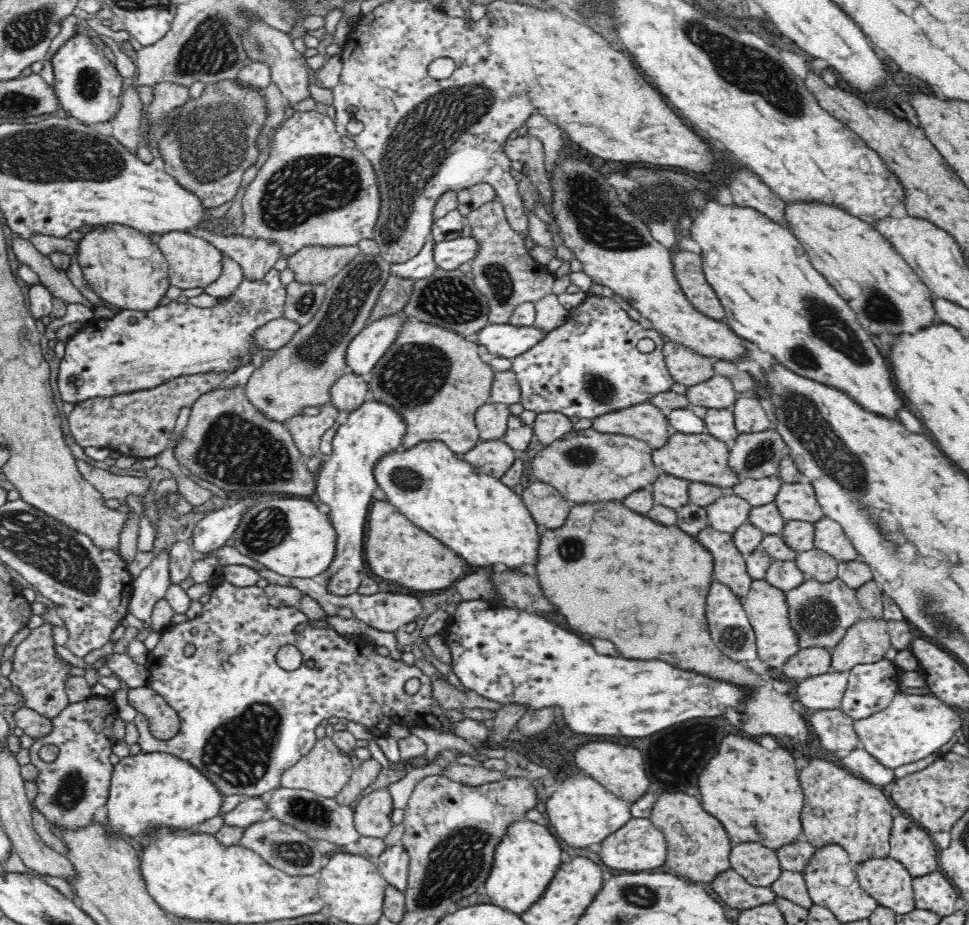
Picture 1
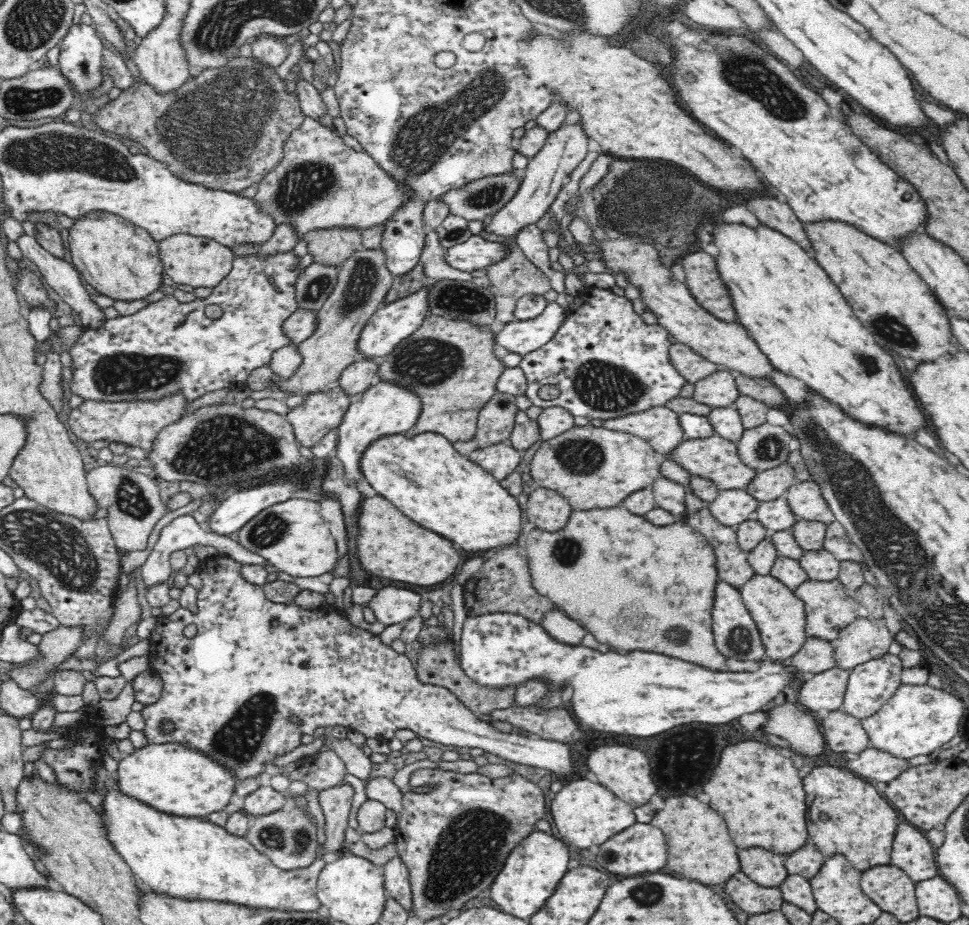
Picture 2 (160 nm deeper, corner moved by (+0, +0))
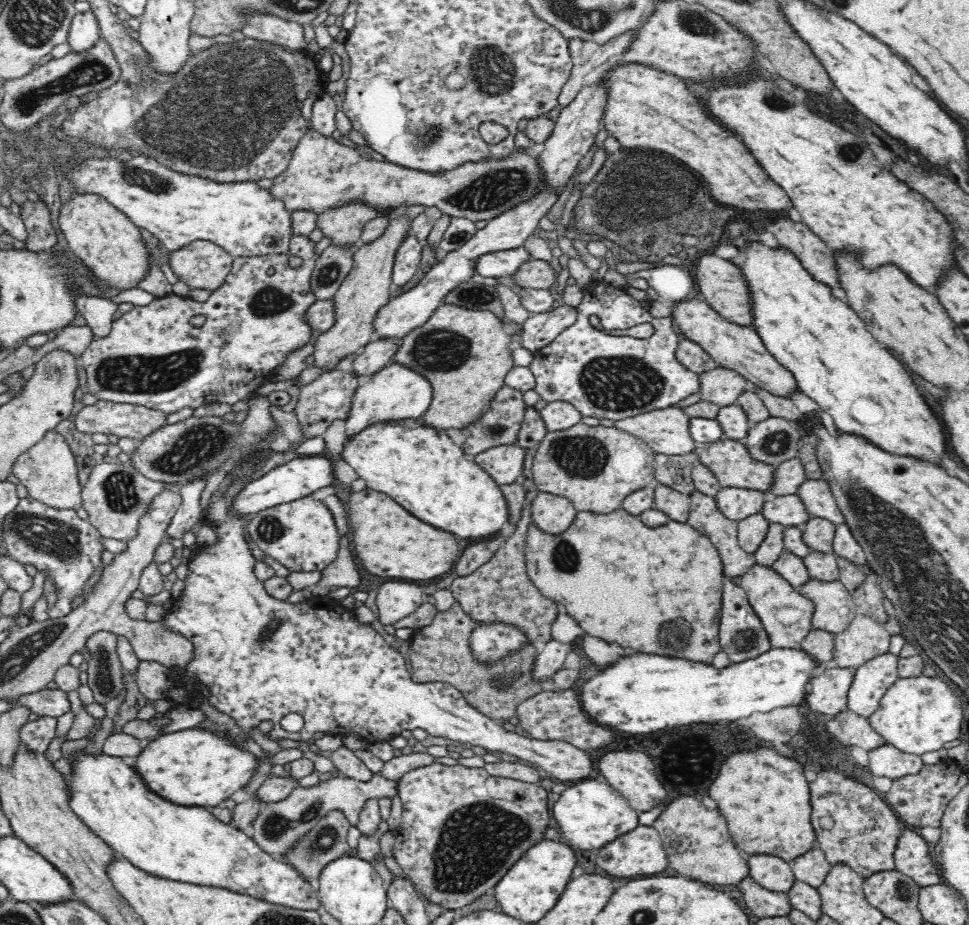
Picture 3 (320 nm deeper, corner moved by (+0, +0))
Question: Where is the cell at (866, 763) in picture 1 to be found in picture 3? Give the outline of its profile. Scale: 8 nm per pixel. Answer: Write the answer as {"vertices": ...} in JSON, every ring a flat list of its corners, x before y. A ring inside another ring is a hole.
{"vertices":[[885,743,884,746,875,748,868,753,872,776,883,776,896,780,906,775,915,775,925,765,921,755,908,754]]}

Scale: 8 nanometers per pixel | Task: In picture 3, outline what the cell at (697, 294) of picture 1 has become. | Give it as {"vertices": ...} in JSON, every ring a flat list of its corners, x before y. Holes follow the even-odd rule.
{"vertices":[[703,255,700,260,695,262,692,273,695,277,698,295,706,303,718,312,723,319,729,320,734,324,752,326,752,306,750,300,750,290,743,271,732,261,722,259,715,255]]}

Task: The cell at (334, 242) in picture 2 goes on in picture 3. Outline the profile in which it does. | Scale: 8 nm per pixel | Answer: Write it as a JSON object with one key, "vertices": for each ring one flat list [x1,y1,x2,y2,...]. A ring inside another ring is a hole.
{"vertices":[[348,202,318,215,318,228,324,232,324,237,332,238,335,246,355,246,360,249,364,243,361,233,365,225,380,216,382,212,369,204]]}

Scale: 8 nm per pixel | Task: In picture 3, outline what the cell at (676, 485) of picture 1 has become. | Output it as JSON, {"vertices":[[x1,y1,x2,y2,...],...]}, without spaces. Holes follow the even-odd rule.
{"vertices":[[658,483,655,486,653,508,666,513,670,520,686,523,690,512,690,497,669,486]]}

